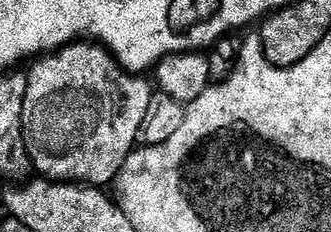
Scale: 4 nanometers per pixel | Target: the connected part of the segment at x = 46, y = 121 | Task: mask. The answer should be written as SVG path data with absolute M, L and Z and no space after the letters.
M77 42L75 44L67 44L65 48L57 48L55 52L47 53L35 61L31 65L32 69L26 72L28 85L26 86L26 94L24 95L24 105L18 113L20 120L19 131L24 138L24 145L28 151L28 157L32 160L32 167L41 177L47 178L49 181L59 182L75 182L78 185L91 186L107 186L112 180L115 181L119 177L122 166L126 162L126 158L131 155L133 149L137 147L136 139L138 138L138 130L142 127L143 119L146 118L146 112L149 109L150 100L154 93L151 83L144 81L145 77L140 74L133 74L113 58L111 52L107 48L96 42Z

